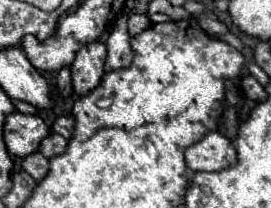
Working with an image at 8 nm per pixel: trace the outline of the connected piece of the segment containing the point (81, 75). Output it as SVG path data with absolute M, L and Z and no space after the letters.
M100 41L88 43L82 47L70 65L72 69L72 85L78 95L88 95L104 77L104 61L106 61L106 47Z

